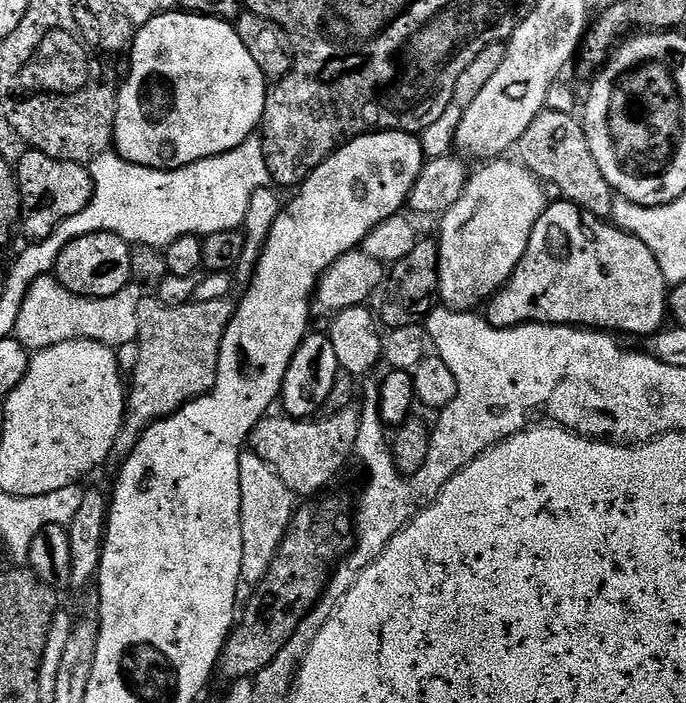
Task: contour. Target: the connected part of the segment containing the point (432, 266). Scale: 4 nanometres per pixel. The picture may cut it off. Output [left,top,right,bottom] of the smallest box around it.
[378,239,440,329]

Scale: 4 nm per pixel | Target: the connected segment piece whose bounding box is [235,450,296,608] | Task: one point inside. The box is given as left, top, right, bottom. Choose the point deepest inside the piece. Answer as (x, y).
(267, 504)

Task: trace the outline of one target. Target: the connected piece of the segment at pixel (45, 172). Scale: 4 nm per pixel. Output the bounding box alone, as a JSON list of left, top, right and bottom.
[15,150,92,241]

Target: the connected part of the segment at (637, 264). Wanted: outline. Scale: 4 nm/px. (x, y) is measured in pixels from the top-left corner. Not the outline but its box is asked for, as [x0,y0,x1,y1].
[486,202,669,338]

